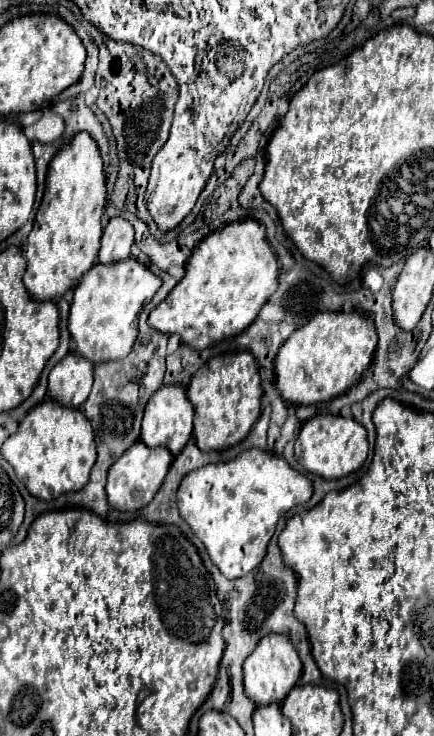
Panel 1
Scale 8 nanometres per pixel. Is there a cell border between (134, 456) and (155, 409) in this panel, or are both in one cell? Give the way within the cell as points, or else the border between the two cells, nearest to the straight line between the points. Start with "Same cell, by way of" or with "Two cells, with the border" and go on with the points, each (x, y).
Two cells, with the border (140, 439), (150, 448), (157, 448), (158, 446), (168, 448), (173, 457)

